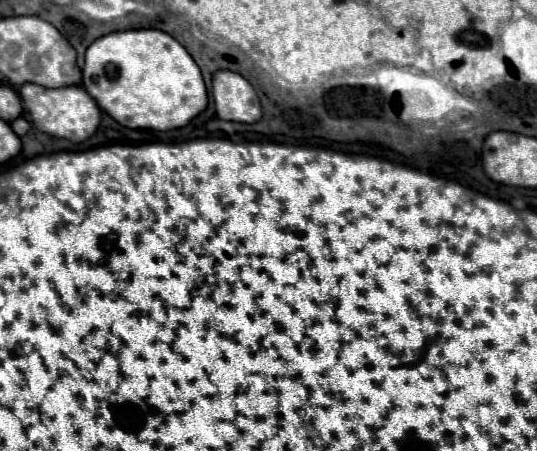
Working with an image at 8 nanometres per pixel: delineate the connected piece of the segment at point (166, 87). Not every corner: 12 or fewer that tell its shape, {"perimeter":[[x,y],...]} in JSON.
{"perimeter":[[157,29],[85,53],[83,87],[129,129],[181,129],[201,69]]}

